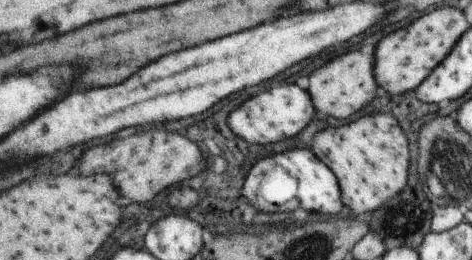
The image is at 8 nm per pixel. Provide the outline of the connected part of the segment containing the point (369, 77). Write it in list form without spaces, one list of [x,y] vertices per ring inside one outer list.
[[[347,52],[341,54],[333,60],[329,60],[325,66],[321,66],[319,70],[315,70],[311,74],[311,88],[309,94],[313,94],[313,102],[317,102],[317,110],[341,118],[341,120],[349,120],[351,116],[355,116],[355,112],[363,110],[367,104],[373,102],[373,98],[377,96],[377,82],[375,82],[375,58],[373,56],[365,56],[363,52]]]

